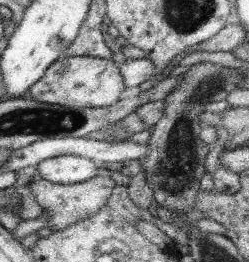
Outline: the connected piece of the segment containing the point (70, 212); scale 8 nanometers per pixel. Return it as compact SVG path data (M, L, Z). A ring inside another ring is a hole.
M100 172L96 178L90 178L80 184L54 184L54 182L48 182L40 176L32 178L32 182L28 182L28 190L34 196L34 200L40 204L42 216L46 220L44 228L48 228L50 232L60 232L60 230L68 228L70 224L90 218L90 214L100 212L100 208L106 204L106 200L110 198L114 188L116 186L110 180L108 172Z

